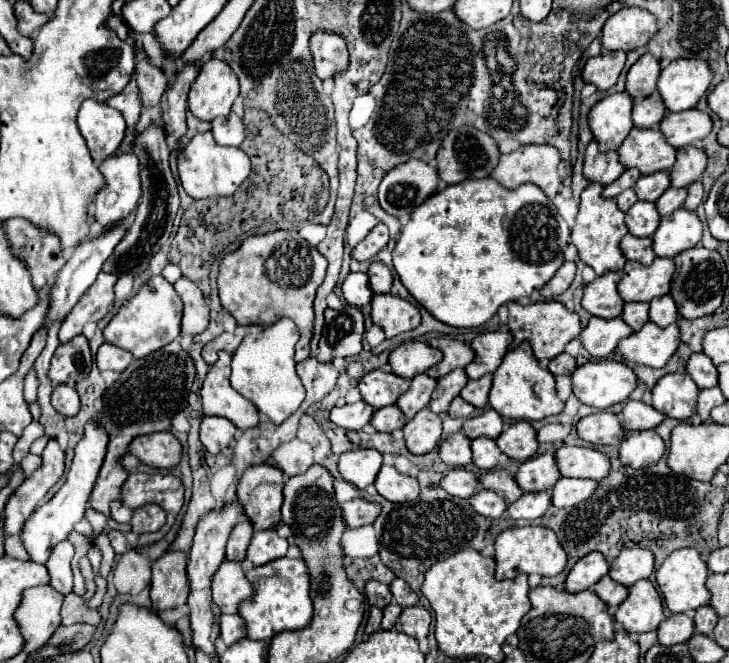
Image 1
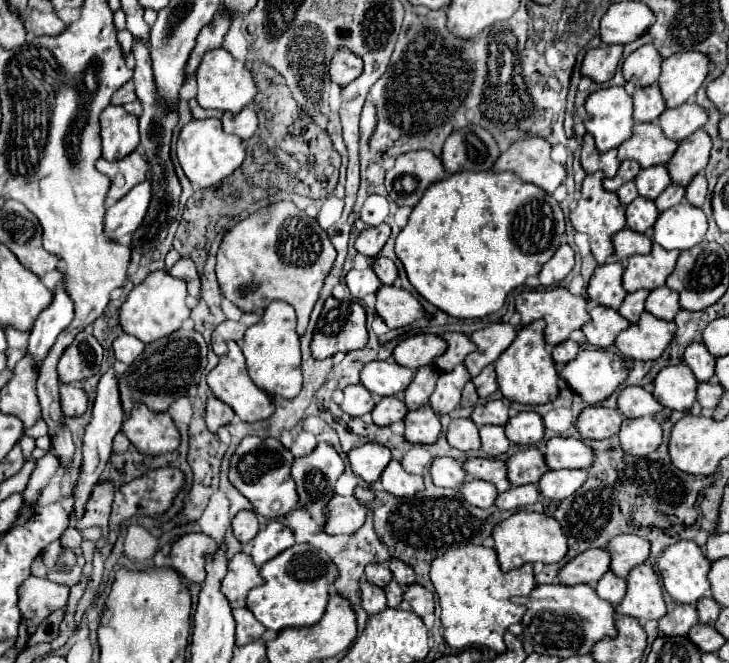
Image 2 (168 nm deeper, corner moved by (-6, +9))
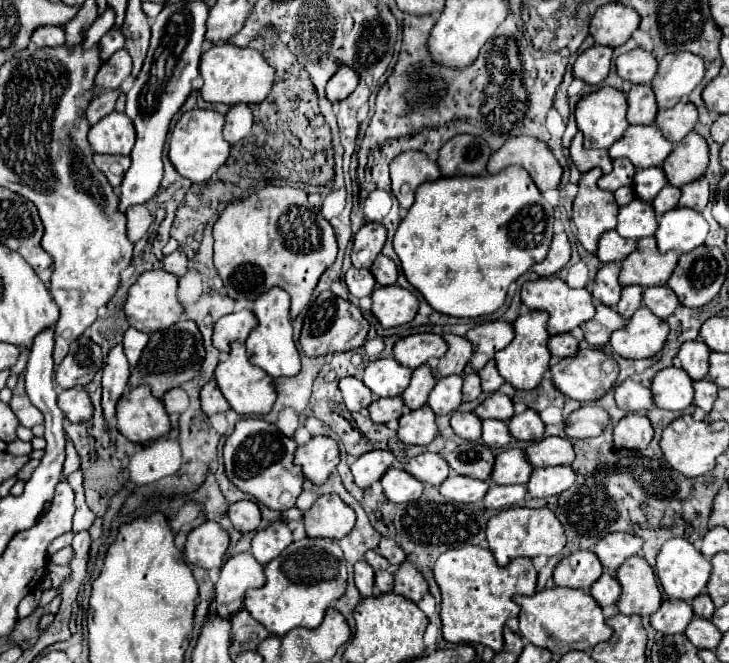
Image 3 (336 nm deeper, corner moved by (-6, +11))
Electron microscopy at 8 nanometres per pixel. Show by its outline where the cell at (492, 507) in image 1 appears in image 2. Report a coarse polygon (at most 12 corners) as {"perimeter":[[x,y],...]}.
{"perimeter":[[468,480],[462,496],[474,506],[490,508],[498,498],[496,486]]}

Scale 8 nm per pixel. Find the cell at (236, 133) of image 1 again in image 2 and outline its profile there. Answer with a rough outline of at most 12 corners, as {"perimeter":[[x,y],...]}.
{"perimeter":[[254,106],[240,114],[224,112],[226,134],[242,140],[258,128]]}

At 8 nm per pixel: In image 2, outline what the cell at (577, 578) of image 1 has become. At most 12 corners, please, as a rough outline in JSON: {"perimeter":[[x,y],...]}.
{"perimeter":[[586,550],[558,574],[566,586],[596,584],[610,568],[606,550]]}

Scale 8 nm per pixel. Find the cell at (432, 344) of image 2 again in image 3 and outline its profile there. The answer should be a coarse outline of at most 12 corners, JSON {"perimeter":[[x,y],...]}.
{"perimeter":[[412,334],[394,344],[410,370],[446,354],[438,334]]}

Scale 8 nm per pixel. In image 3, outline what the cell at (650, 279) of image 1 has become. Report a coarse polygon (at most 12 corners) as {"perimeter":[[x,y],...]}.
{"perimeter":[[642,238],[622,262],[620,284],[662,286],[678,262]]}

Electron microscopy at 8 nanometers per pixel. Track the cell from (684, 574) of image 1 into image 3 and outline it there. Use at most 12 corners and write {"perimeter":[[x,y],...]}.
{"perimeter":[[686,538],[658,552],[668,598],[706,592],[710,560]]}

